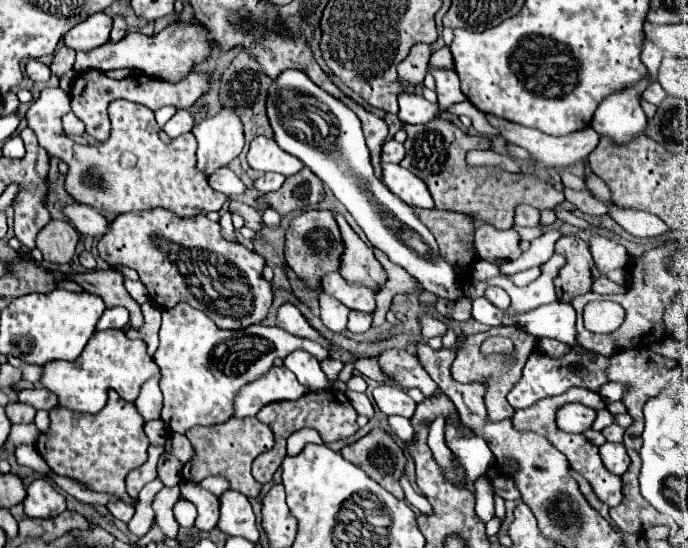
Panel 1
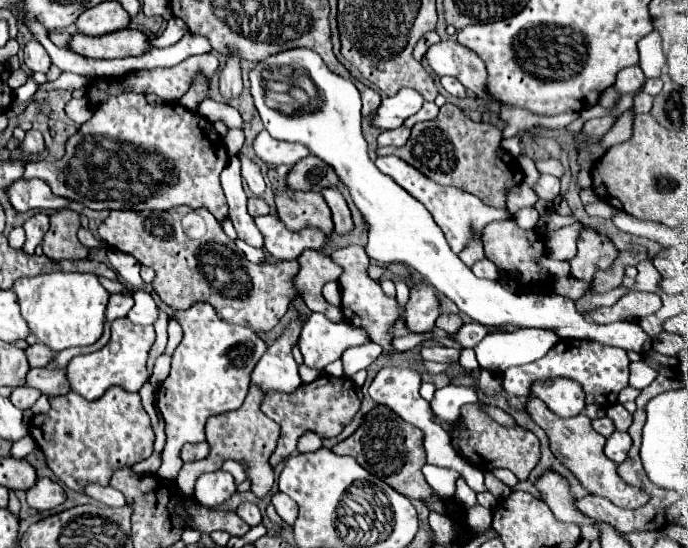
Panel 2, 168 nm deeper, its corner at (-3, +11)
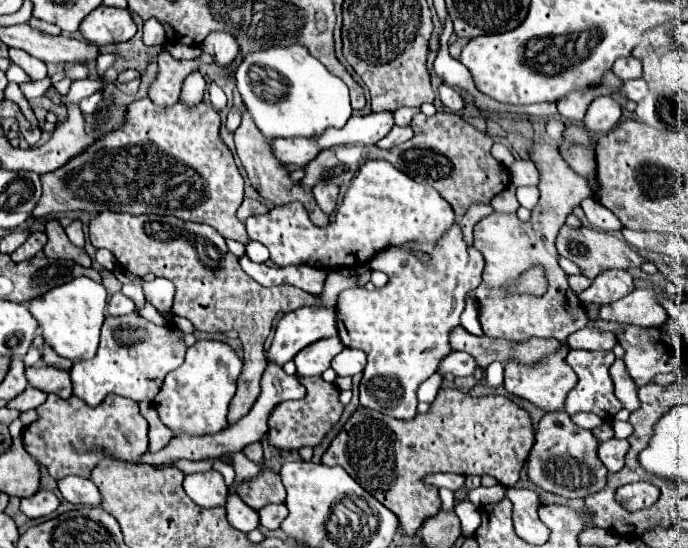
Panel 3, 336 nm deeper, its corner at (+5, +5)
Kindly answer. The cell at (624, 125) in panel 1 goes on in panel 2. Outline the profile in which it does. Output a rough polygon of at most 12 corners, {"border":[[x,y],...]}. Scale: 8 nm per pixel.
{"border":[[629,66],[617,74],[613,88],[637,96],[645,84],[643,70]]}

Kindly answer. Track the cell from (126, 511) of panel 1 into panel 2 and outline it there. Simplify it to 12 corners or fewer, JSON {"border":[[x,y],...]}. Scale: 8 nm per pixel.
{"border":[[89,484],[85,494],[113,508],[127,504],[113,486]]}

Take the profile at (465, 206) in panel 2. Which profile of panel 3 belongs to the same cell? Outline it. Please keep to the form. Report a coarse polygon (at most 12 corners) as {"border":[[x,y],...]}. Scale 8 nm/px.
{"border":[[367,160],[331,222],[301,202],[251,216],[281,268],[365,266],[455,222],[435,188]]}

